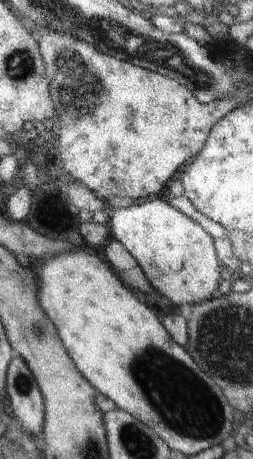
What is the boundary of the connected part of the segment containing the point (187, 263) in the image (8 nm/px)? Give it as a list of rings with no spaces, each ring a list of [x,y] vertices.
[[[155,198],[143,204],[132,204],[127,208],[112,208],[112,210],[108,210],[108,213],[107,225],[112,238],[121,242],[124,248],[137,260],[141,271],[164,300],[164,304],[174,306],[177,310],[177,307],[184,304],[194,306],[204,303],[218,294],[222,264],[216,256],[213,238],[199,223],[168,204],[168,200]]]

